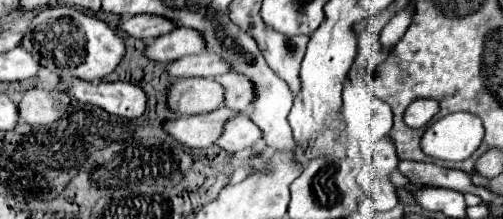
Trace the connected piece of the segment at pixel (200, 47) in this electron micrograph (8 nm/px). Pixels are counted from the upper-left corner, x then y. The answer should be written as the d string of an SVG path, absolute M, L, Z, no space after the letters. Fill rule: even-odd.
M177 27L169 35L153 39L147 43L147 55L155 61L175 61L185 55L195 55L207 51L207 43L203 35L189 27Z

